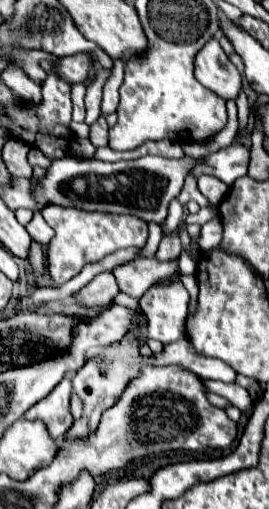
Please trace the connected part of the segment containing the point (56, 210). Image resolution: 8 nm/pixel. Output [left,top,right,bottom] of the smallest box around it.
[41,206,149,286]

